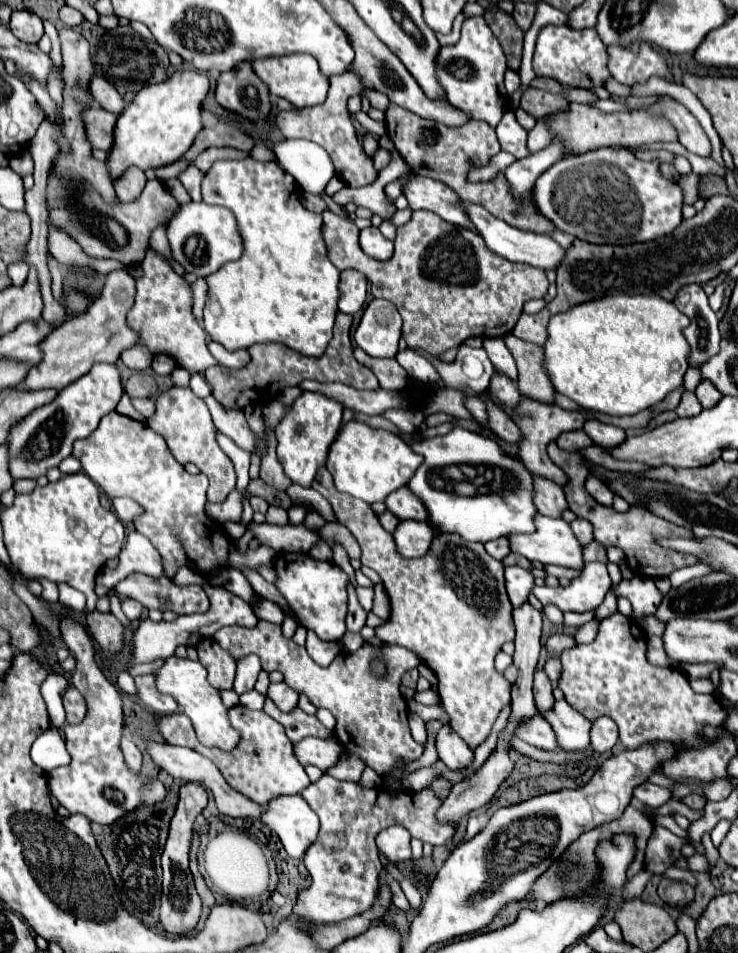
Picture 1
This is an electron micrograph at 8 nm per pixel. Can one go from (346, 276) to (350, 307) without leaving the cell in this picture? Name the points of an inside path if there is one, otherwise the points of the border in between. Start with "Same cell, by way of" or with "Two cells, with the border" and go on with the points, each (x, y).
Same cell, by way of (352, 291)

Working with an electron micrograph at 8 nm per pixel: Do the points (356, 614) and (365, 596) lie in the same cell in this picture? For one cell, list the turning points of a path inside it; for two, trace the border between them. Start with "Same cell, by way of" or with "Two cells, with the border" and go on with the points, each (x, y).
Two cells, with the border (356, 586), (356, 593), (359, 603), (361, 604), (361, 607), (363, 607), (363, 609), (368, 612)

